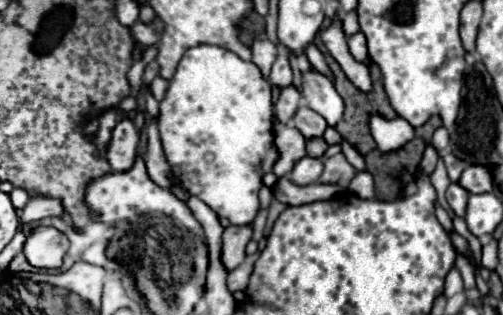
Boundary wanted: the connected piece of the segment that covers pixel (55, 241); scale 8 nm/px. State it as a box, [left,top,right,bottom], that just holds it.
[24,226,70,268]

